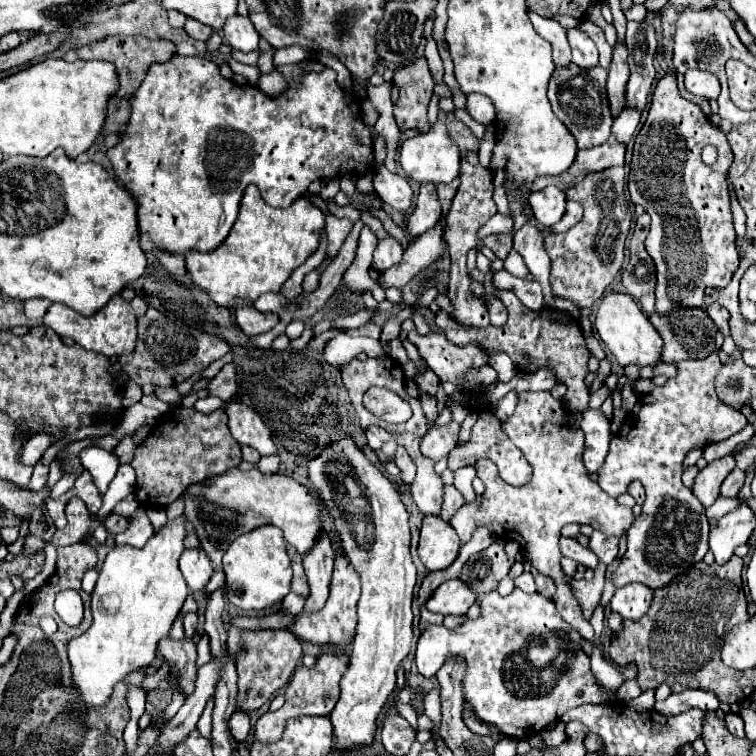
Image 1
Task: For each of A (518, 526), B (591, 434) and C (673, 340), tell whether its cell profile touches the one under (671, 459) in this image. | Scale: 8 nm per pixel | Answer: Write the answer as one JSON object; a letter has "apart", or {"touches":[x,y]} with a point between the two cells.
{"A":{"touches":[605,491]},"B":{"touches":[607,454]},"C":{"touches":[696,359]}}

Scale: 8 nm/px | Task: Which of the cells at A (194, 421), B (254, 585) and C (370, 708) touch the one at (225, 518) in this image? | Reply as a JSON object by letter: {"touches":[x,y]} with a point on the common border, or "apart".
{"A":{"touches":[207,477]},"B":{"touches":[246,531]},"C":{"touches":[315,494]}}

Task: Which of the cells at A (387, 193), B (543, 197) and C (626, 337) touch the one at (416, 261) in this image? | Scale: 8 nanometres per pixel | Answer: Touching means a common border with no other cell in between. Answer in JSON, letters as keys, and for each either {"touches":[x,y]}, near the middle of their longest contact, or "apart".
{"A":"apart","B":"apart","C":"apart"}

